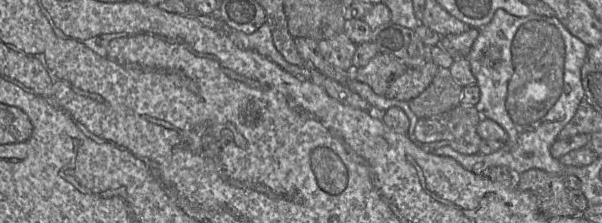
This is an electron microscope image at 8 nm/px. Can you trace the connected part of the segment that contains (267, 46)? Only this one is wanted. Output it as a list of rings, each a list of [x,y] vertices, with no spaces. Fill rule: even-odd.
[[[266,22],[251,34],[231,30],[227,36],[233,39],[239,48],[254,51],[271,60],[288,73],[299,78],[308,79],[308,70],[305,67],[298,67],[288,63],[278,52],[273,43],[270,27]]]

